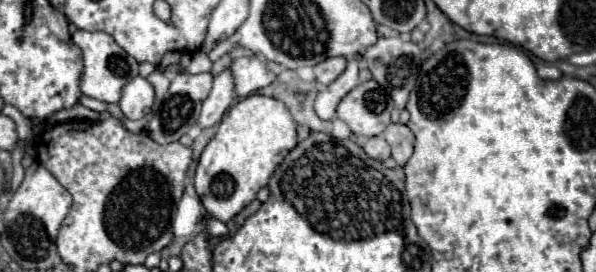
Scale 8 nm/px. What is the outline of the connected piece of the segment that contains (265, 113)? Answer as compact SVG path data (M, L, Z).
M252 94L234 104L224 114L196 166L196 192L208 214L222 222L234 218L268 184L276 166L296 144L296 124L280 100Z

